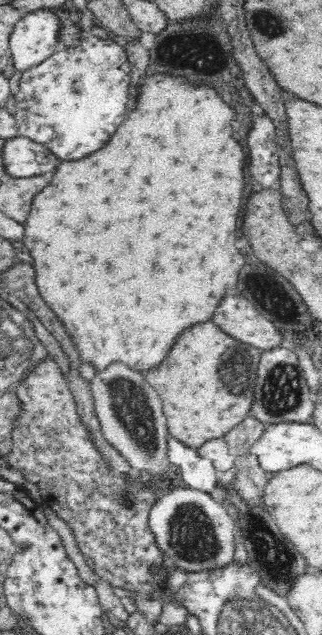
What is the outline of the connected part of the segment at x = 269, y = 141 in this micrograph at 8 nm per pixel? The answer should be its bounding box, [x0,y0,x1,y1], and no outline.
[247,116,281,187]

